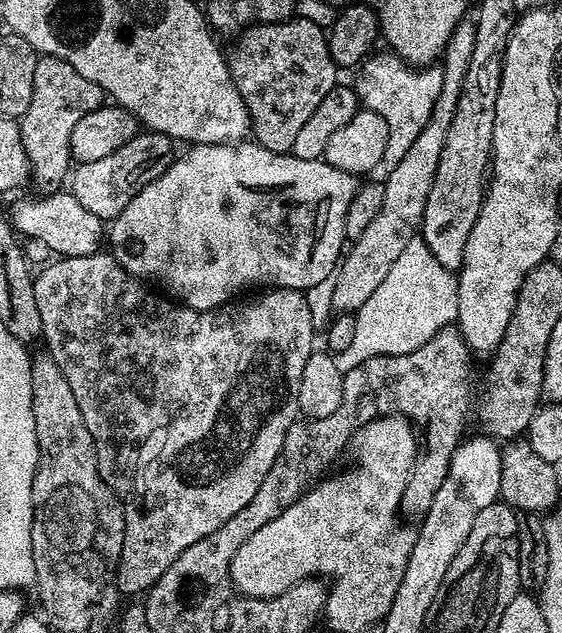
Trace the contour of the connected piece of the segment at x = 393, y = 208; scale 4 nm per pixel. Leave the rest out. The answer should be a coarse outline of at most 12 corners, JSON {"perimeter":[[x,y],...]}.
{"perimeter":[[452,32],[443,87],[384,204],[333,275],[330,302],[354,314],[419,233],[476,44]]}

